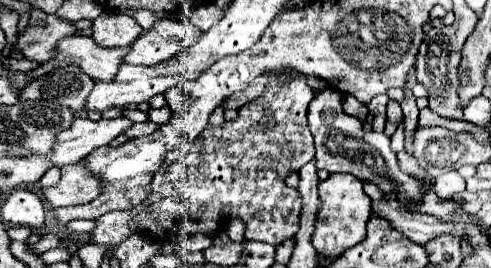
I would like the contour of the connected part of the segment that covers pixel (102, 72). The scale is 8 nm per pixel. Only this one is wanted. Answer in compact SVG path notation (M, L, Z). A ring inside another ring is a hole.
M70 36L60 40L56 56L42 64L42 68L37 68L28 72L32 78L38 78L57 67L76 64L80 66L90 78L94 80L106 80L112 82L116 76L116 70L124 62L124 54L128 54L128 48L100 48L94 44L92 38L88 36Z

